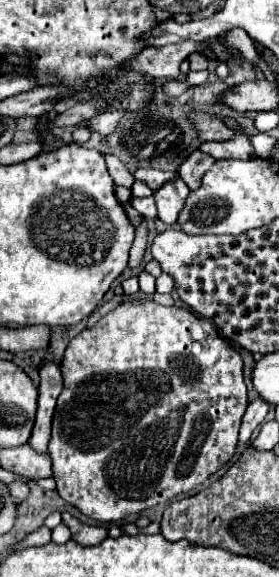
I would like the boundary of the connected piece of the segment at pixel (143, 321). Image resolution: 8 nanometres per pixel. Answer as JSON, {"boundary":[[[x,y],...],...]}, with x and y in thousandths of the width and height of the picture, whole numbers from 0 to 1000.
{"boundary":[[[541,516],[462,520],[441,523],[448,530],[419,530],[405,541],[376,544],[341,565],[305,568],[276,579],[219,624],[219,648],[226,648],[226,679],[204,690],[204,707],[190,721],[190,752],[176,763],[176,790],[190,797],[190,828],[204,835],[204,853],[233,870],[269,877],[305,894],[348,905],[419,905],[462,891],[505,887],[520,880],[591,873],[620,867],[634,856],[685,853],[699,842],[749,832],[792,808],[806,808],[849,776],[849,752],[864,738],[864,724],[892,700],[885,693],[885,669],[871,659],[871,624],[864,614],[792,586],[771,562],[742,551],[713,551],[670,534],[634,530],[577,530]]]}

